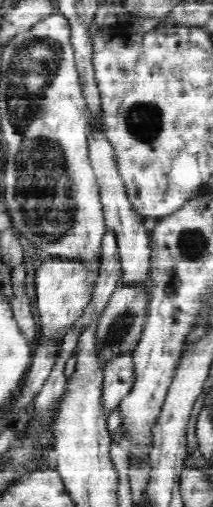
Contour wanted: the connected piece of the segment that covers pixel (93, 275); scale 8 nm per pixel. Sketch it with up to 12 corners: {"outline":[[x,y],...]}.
{"outline":[[99,254],[36,269],[42,336],[69,329],[100,279]]}

